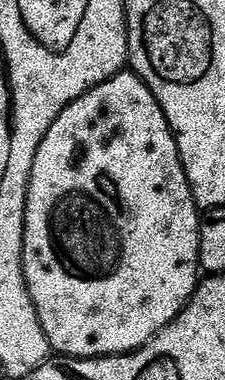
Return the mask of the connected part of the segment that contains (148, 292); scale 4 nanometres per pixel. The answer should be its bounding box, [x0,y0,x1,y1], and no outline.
[25,70,202,360]

